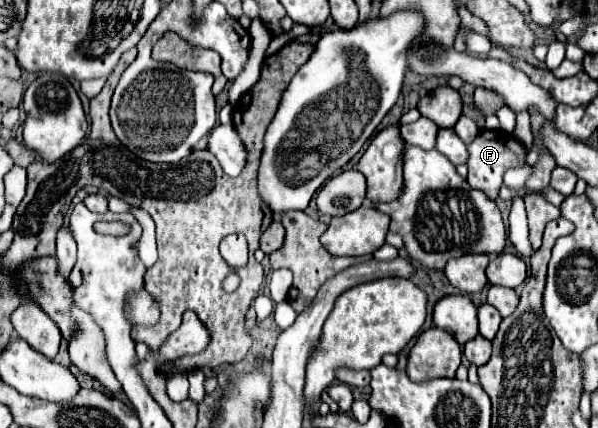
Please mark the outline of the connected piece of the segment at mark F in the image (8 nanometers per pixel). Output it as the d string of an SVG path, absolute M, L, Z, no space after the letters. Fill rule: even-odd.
M481 130L479 136L467 146L469 150L469 174L467 174L467 182L471 188L485 192L485 196L489 196L491 200L497 198L499 188L503 186L503 172L511 166L519 166L525 164L525 148L523 144L513 136L513 134L505 134L503 130L491 132L491 130Z

